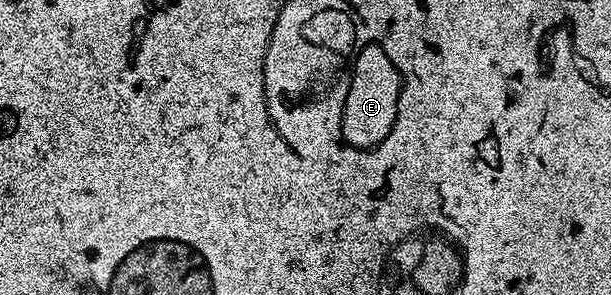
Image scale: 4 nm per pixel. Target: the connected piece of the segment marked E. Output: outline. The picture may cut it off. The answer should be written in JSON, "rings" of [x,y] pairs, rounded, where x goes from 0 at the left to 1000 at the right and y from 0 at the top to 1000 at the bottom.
{"rings":[[[617,142],[604,146],[597,159],[594,153],[578,200],[574,285],[570,288],[560,393],[561,468],[570,495],[589,508],[614,505],[637,454],[650,393],[660,292],[660,268],[630,169]]]}

